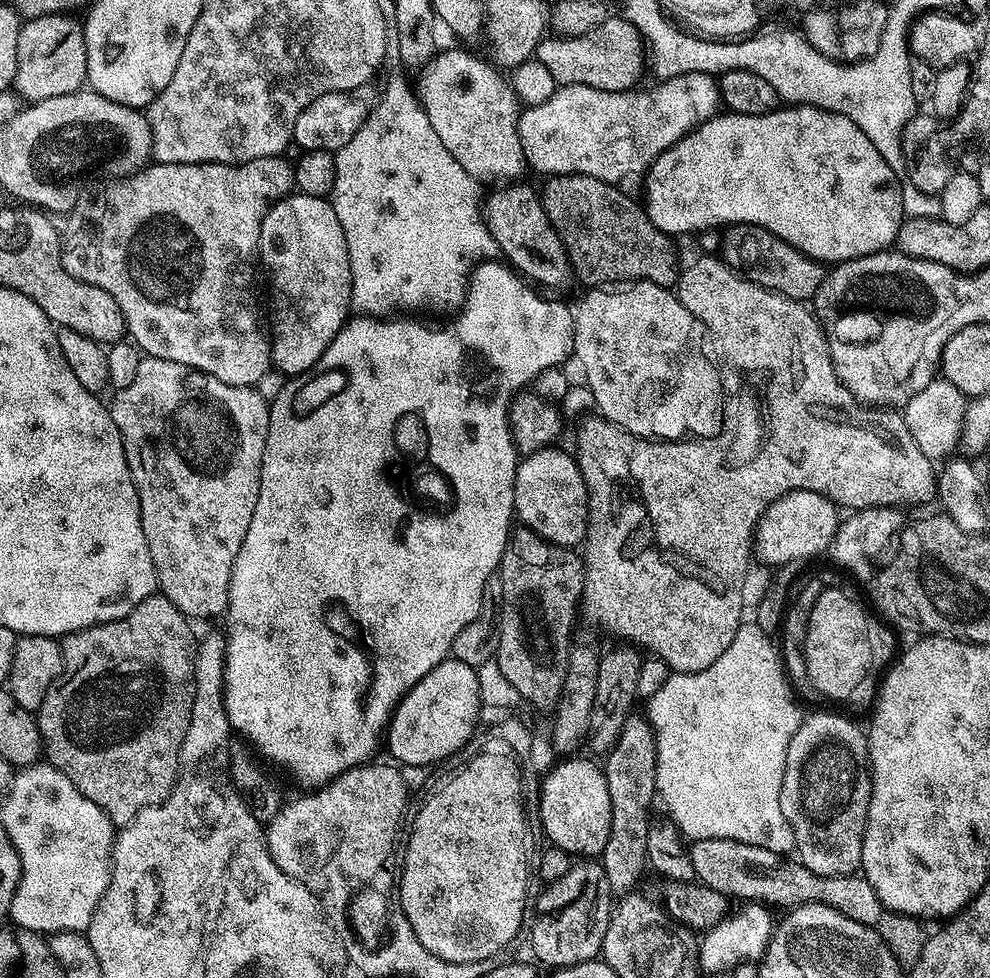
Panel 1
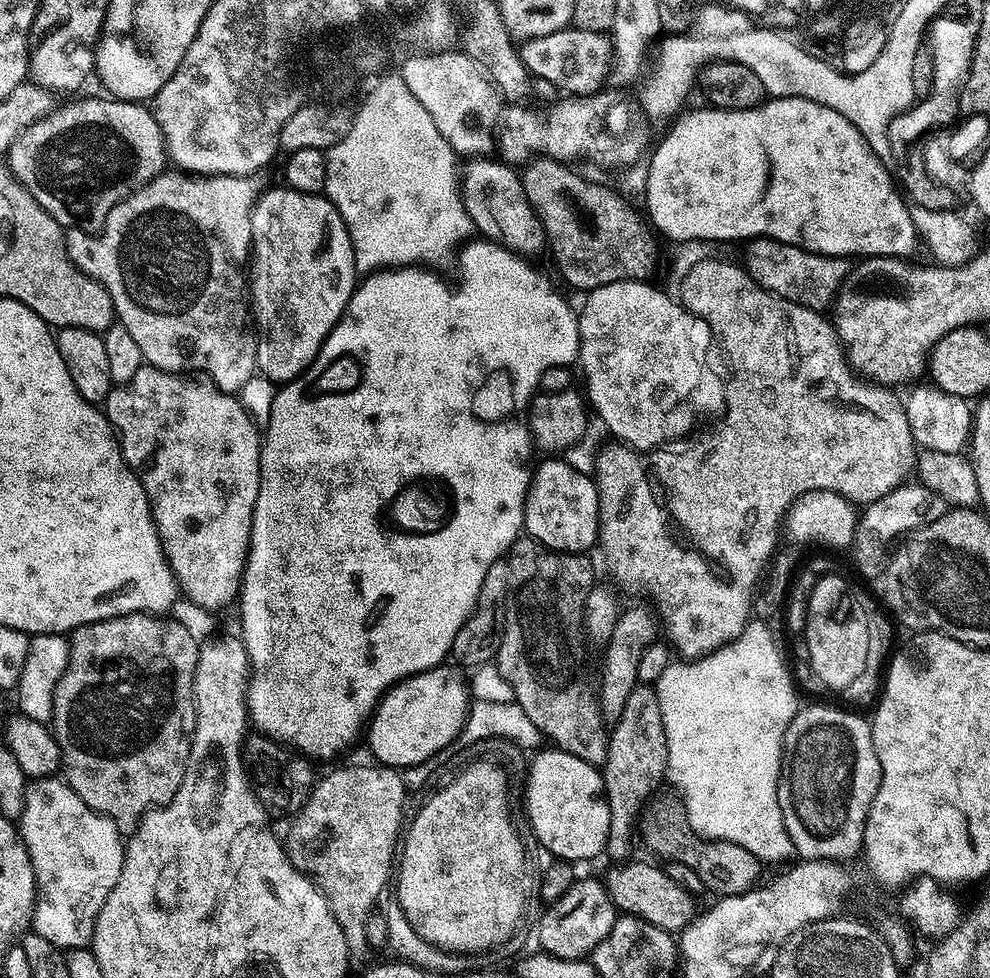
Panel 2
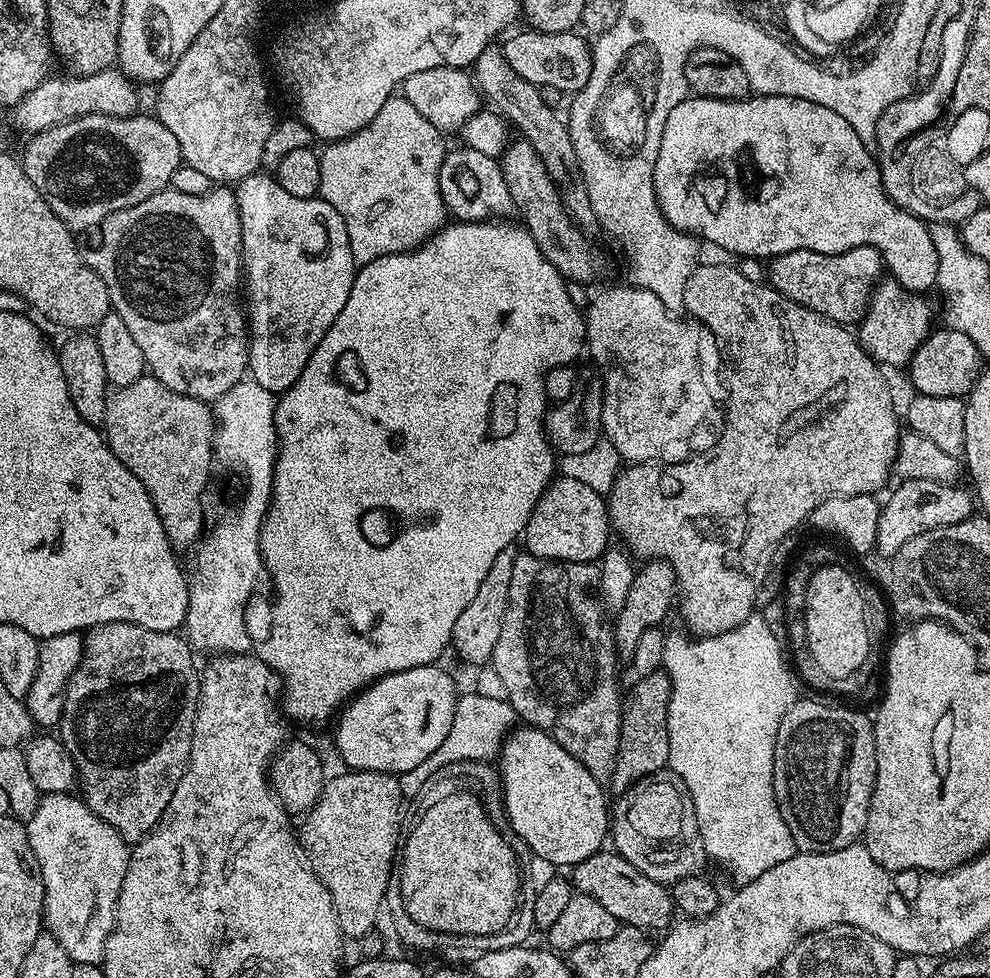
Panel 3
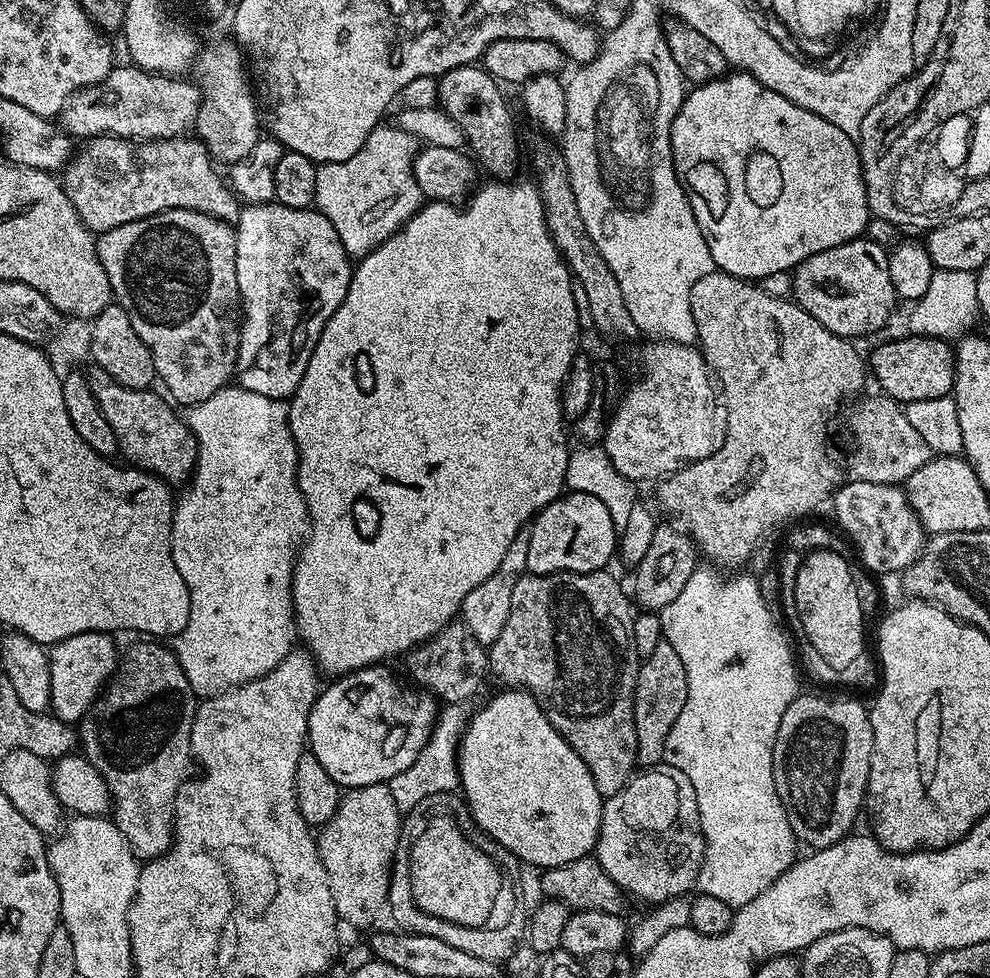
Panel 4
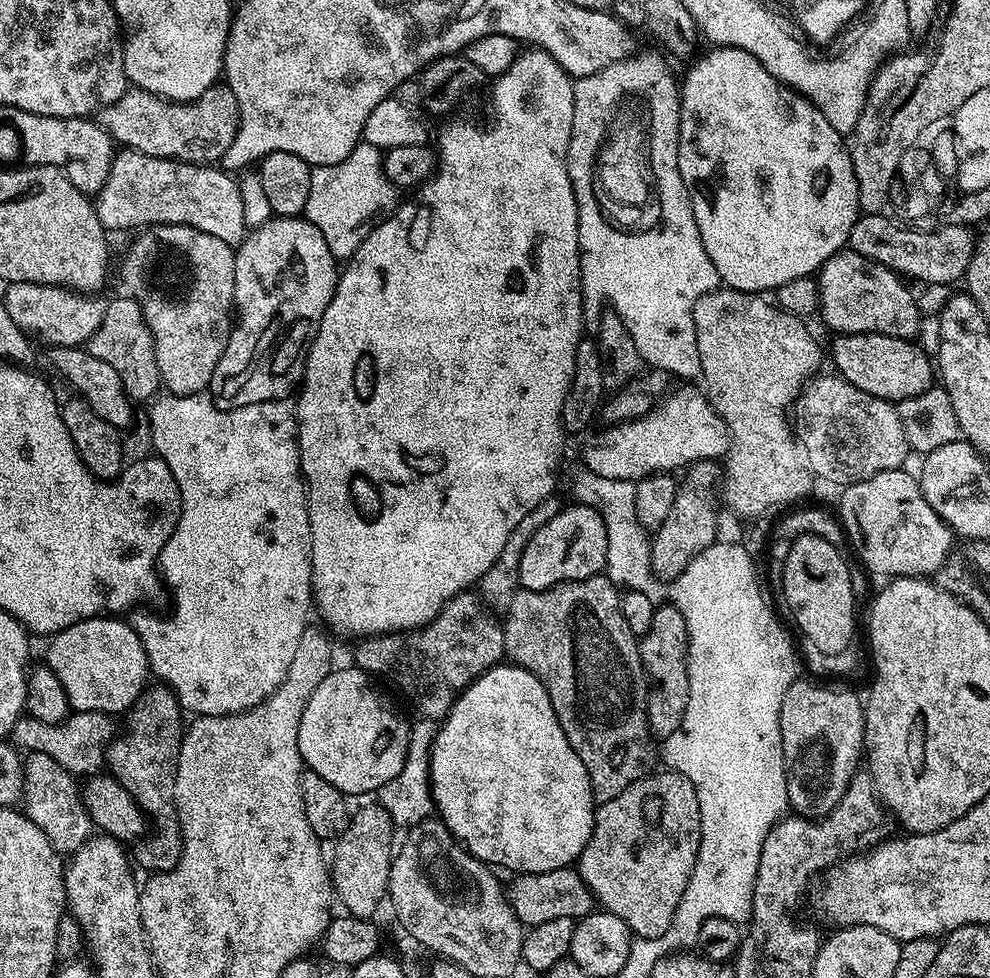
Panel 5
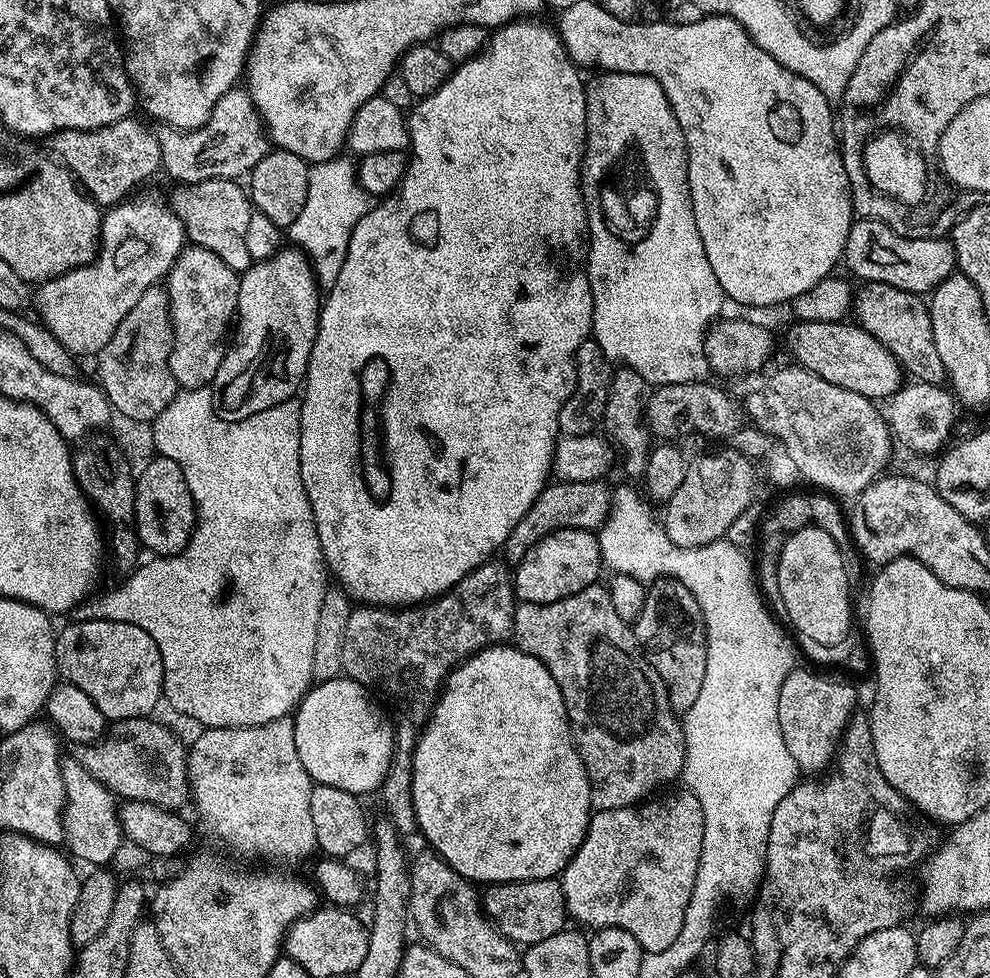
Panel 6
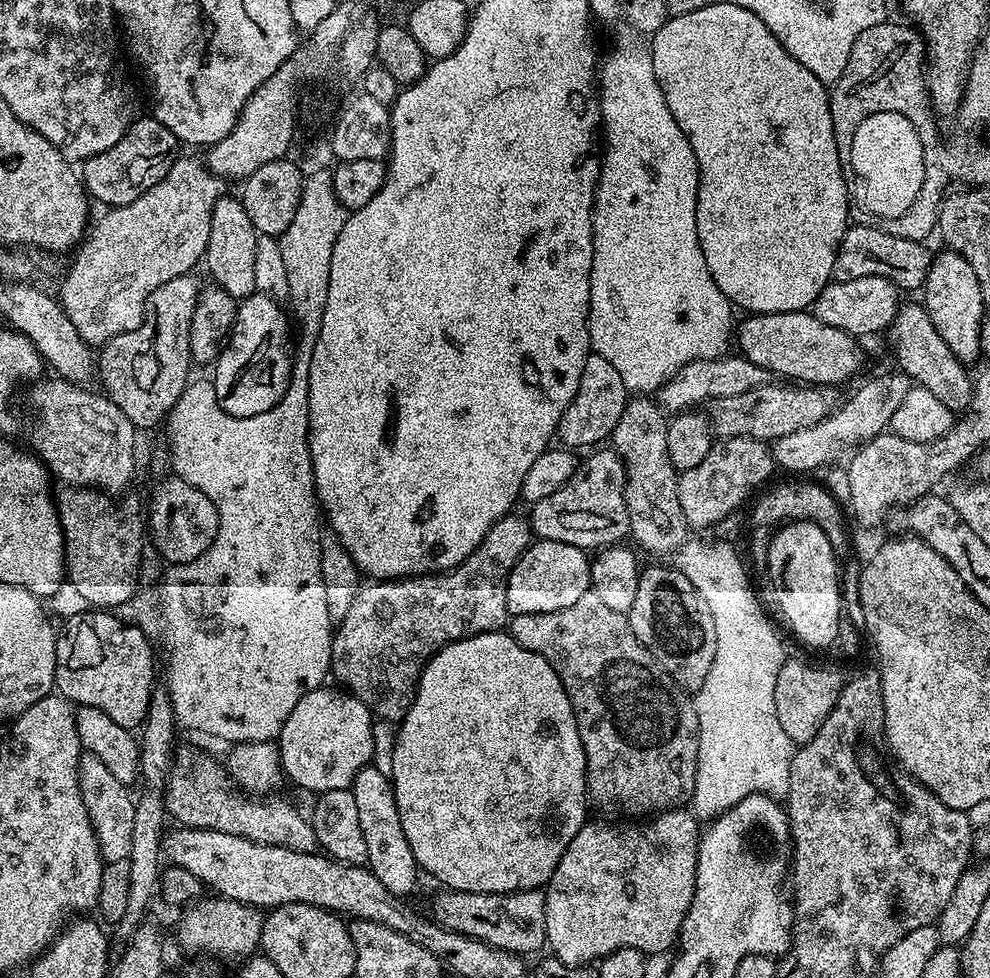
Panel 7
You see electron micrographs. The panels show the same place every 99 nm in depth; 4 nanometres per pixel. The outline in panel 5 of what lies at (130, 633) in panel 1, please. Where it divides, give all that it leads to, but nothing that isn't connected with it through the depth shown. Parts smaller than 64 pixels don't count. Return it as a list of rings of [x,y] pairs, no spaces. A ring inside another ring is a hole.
[[[149,686],[128,709],[128,729],[124,736],[117,735],[106,748],[107,771],[131,794],[134,802],[138,802],[138,806],[144,809],[151,827],[152,824],[156,827],[156,832],[149,831],[135,845],[135,867],[145,868],[148,874],[174,870],[184,849],[180,819],[176,816],[174,803],[180,741],[186,731],[185,721],[180,721],[180,716],[182,709],[178,698],[167,686]]]

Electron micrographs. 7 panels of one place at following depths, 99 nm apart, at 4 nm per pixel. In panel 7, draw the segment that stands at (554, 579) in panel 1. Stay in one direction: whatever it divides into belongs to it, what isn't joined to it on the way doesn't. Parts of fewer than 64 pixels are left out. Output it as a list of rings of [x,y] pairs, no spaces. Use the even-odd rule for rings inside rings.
[[[588,591],[586,594],[582,594],[582,598],[578,598],[578,602],[574,602],[574,606],[566,606],[566,610],[554,610],[553,612],[547,612],[546,614],[522,614],[521,616],[513,616],[510,620],[510,635],[518,641],[526,650],[538,653],[542,658],[546,658],[546,662],[550,662],[550,666],[554,670],[554,674],[558,674],[558,678],[562,682],[562,686],[566,690],[566,694],[570,698],[570,706],[574,710],[574,718],[576,719],[576,725],[578,726],[578,734],[582,738],[582,750],[586,754],[586,786],[588,787],[588,798],[591,807],[596,807],[598,811],[605,812],[605,817],[616,818],[612,816],[636,816],[632,818],[644,818],[649,814],[659,814],[665,810],[671,810],[677,806],[683,805],[685,802],[691,801],[692,791],[694,790],[694,782],[696,781],[696,763],[698,762],[698,718],[696,717],[696,705],[691,699],[679,700],[678,689],[672,682],[672,678],[667,676],[657,664],[656,659],[648,653],[646,646],[642,646],[642,642],[638,642],[638,638],[634,634],[634,630],[630,626],[627,615],[619,612],[618,610],[610,610],[610,606],[605,606],[602,602],[602,598],[598,598],[598,594],[593,591]]]

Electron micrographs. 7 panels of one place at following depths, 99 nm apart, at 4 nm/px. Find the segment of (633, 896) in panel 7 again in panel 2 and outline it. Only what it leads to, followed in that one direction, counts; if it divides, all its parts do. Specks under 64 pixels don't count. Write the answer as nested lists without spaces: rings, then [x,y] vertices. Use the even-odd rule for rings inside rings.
[[[672,798],[665,808],[656,812],[656,821],[648,828],[648,844],[668,862],[676,861],[690,866],[698,878],[702,878],[705,889],[716,892],[717,897],[737,896],[757,887],[760,876],[761,861],[750,850],[725,840],[705,840],[697,836],[684,816],[684,806],[679,799]]]

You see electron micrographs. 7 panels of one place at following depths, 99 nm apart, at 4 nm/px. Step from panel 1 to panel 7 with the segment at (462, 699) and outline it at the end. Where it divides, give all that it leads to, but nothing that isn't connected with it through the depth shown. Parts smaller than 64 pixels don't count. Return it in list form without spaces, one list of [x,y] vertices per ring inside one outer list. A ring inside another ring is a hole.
[[[329,686],[315,688],[300,699],[298,706],[290,710],[290,718],[282,726],[278,737],[280,750],[280,767],[284,769],[285,777],[293,780],[300,788],[305,788],[311,794],[329,792],[339,788],[351,789],[354,778],[373,763],[375,739],[372,736],[374,717],[370,709],[356,696],[347,691],[335,692]]]

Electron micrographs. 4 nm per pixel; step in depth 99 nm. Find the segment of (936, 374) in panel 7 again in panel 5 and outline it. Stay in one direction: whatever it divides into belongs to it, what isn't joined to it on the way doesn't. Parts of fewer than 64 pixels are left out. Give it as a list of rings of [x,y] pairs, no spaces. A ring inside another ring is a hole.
[[[851,250],[835,252],[815,277],[818,289],[818,316],[836,334],[877,332],[912,340],[920,332],[922,313],[917,297],[897,273]]]

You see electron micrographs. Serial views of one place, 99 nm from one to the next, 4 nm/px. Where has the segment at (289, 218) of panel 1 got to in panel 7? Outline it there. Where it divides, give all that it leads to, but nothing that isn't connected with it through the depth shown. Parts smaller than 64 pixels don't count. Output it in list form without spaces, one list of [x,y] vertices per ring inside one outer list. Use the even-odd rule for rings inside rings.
[[[253,292],[251,296],[245,298],[245,300],[239,301],[238,307],[236,309],[236,320],[232,323],[231,333],[223,345],[222,351],[219,356],[216,357],[214,361],[214,369],[216,368],[216,376],[211,377],[211,382],[216,388],[216,403],[219,404],[220,409],[226,414],[231,416],[257,416],[262,414],[266,410],[270,410],[274,407],[277,402],[284,397],[286,390],[288,389],[288,384],[292,381],[292,362],[294,359],[294,340],[288,337],[288,320],[290,324],[290,316],[287,311],[284,312],[279,303],[273,300],[271,296],[265,296],[262,292]]]

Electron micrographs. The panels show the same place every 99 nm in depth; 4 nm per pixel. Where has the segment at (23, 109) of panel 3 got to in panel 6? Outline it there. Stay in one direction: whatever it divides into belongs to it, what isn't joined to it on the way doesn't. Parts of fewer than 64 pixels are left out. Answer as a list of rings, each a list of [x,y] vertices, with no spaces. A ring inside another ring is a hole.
[[[244,86],[234,87],[222,94],[202,127],[185,130],[164,126],[159,129],[158,135],[163,171],[168,171],[181,185],[247,177],[254,165],[270,151],[268,134]]]

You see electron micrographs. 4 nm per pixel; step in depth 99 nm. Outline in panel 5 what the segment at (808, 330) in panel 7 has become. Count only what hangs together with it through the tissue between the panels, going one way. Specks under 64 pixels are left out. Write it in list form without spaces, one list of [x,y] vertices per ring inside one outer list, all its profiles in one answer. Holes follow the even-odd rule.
[[[877,332],[836,334],[832,340],[832,364],[846,382],[889,402],[899,402],[922,394],[934,384],[934,364],[912,340]]]

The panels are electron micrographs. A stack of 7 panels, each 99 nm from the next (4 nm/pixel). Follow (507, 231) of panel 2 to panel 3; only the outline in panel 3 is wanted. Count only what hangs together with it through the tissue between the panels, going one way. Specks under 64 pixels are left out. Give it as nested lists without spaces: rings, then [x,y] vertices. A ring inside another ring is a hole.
[[[459,146],[445,151],[444,161],[438,174],[438,186],[442,194],[442,202],[449,213],[452,212],[457,221],[479,222],[493,218],[508,218],[516,212],[514,198],[510,198],[510,190],[506,180],[502,178],[497,157],[478,154],[478,150],[467,146]]]

